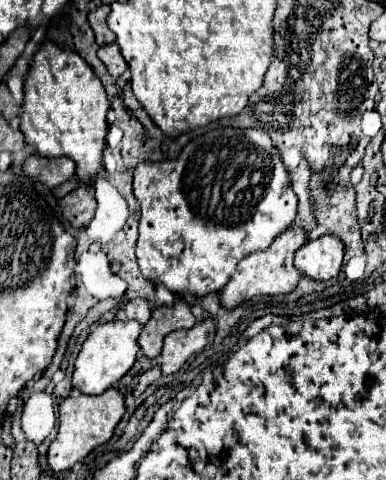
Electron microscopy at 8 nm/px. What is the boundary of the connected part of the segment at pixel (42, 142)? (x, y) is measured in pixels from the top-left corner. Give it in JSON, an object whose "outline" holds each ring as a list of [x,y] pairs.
{"outline":[[[47,42],[31,62],[23,92],[21,132],[25,134],[25,142],[45,158],[69,156],[75,162],[77,182],[93,186],[103,172],[109,100],[91,66],[79,54]]]}

